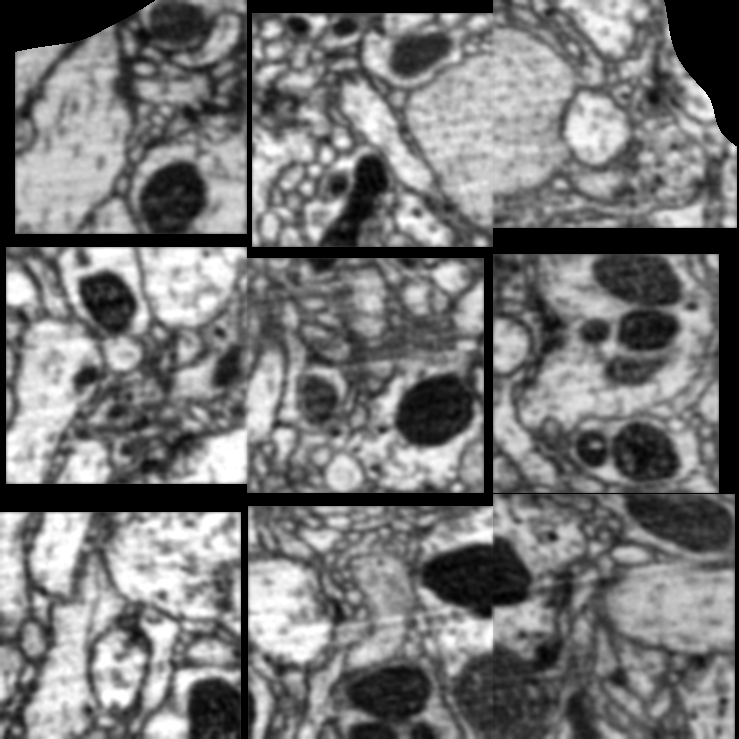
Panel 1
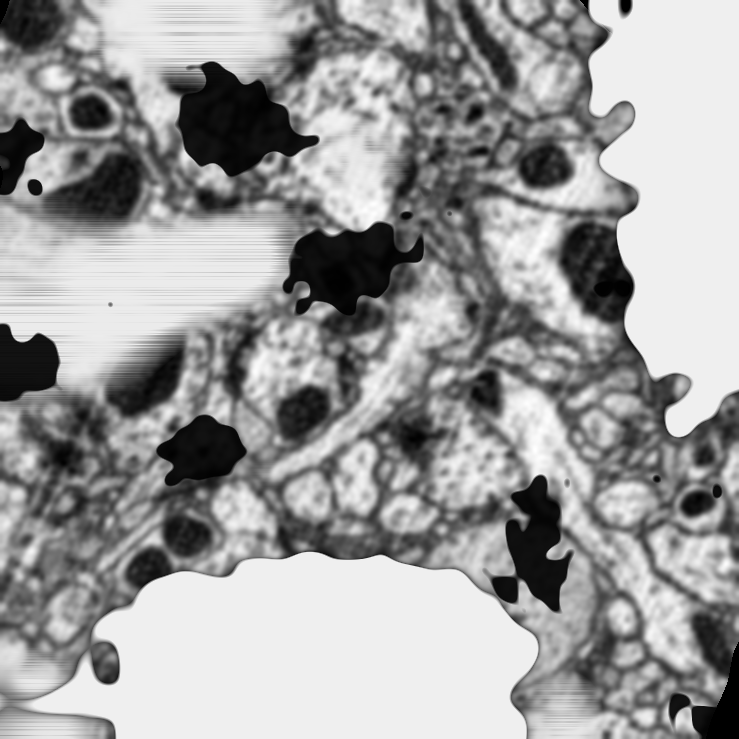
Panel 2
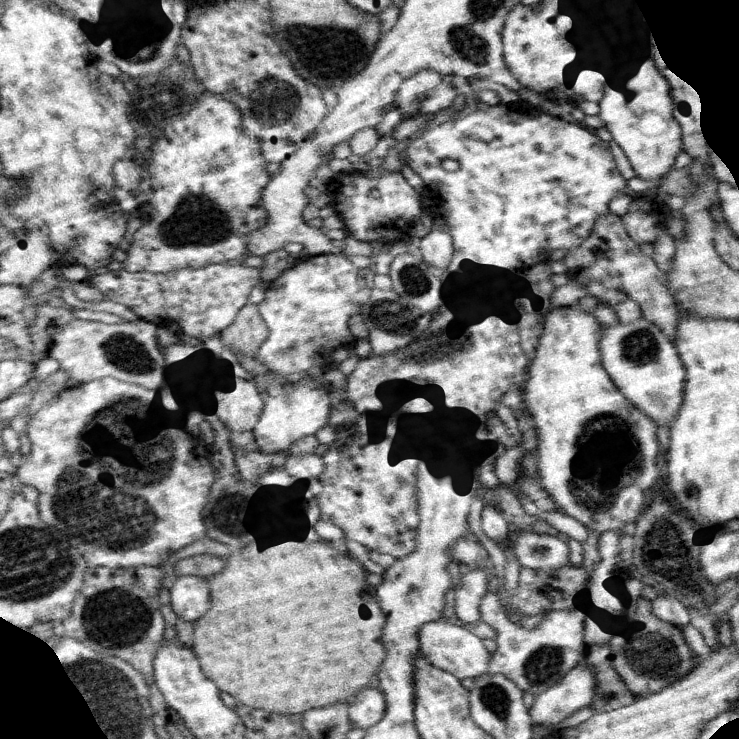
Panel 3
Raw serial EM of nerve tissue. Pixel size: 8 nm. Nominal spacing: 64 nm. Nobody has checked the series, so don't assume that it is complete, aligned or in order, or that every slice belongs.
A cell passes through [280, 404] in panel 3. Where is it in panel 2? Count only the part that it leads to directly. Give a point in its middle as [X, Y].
[356, 493]

